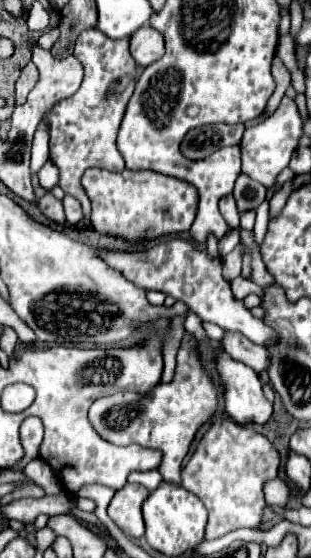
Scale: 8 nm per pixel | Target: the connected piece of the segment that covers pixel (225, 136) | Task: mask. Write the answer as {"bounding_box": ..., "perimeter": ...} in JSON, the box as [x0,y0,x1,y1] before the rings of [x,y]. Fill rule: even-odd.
{"bounding_box":[181,124,243,160],"perimeter":[[[207,124],[193,128],[181,142],[181,152],[189,160],[201,160],[211,156],[223,146],[239,144],[243,136],[243,124]]]}

